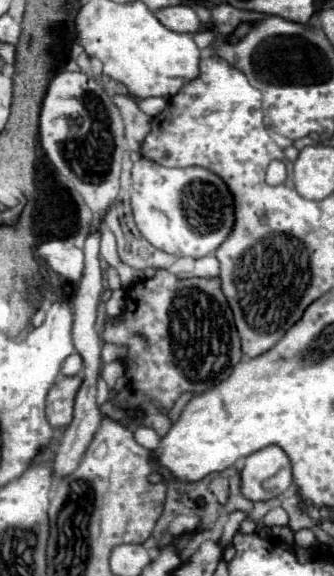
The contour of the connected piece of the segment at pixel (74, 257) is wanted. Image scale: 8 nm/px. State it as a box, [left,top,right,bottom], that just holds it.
[35,238,83,284]

